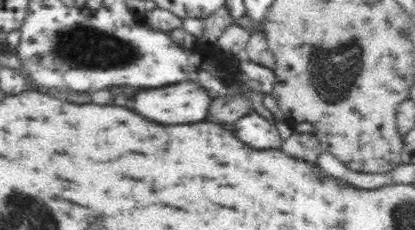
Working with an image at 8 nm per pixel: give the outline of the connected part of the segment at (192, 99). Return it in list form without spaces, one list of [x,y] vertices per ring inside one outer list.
[[[181,82],[165,88],[139,90],[133,98],[133,108],[153,122],[189,124],[205,120],[209,96],[199,84]]]

